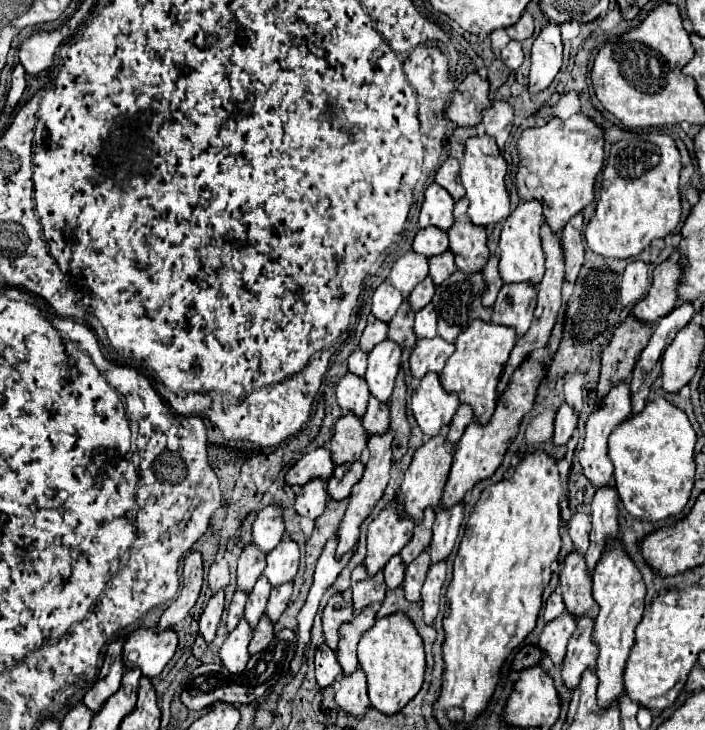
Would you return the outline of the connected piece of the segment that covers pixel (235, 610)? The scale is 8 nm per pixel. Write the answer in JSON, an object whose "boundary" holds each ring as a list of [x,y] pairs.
{"boundary":[[[240,590],[234,592],[232,604],[228,606],[228,618],[226,618],[226,622],[228,622],[228,630],[232,630],[232,628],[238,624],[238,620],[242,618],[246,600],[248,600],[248,594],[246,594],[246,592],[240,592]]]}

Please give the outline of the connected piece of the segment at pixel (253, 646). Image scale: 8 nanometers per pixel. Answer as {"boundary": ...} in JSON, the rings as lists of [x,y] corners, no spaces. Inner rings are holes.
{"boundary":[[[264,614],[254,630],[254,638],[250,642],[250,654],[256,654],[260,650],[264,650],[268,646],[268,642],[272,640],[274,636],[274,622]]]}

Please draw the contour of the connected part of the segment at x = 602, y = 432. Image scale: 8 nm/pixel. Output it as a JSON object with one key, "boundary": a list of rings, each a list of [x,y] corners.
{"boundary":[[[622,380],[618,382],[614,388],[610,388],[610,392],[604,396],[602,404],[588,416],[588,422],[586,422],[586,438],[584,438],[584,446],[578,454],[580,458],[580,464],[584,468],[584,476],[592,480],[594,486],[606,486],[610,482],[610,476],[612,476],[612,462],[610,462],[610,456],[608,456],[608,436],[610,432],[630,416],[632,412],[632,404],[630,404],[630,382],[628,380]]]}

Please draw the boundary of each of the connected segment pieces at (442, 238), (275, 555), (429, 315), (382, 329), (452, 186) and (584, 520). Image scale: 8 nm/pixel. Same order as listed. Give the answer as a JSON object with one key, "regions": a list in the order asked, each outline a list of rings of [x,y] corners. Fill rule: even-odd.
{"regions":[[[[422,228],[418,230],[414,244],[414,252],[424,254],[424,256],[436,256],[448,250],[448,232],[442,228]]],[[[284,538],[270,554],[268,554],[268,564],[264,570],[264,576],[268,576],[272,586],[284,584],[292,580],[298,572],[300,564],[300,548],[292,538]]],[[[434,304],[424,306],[420,312],[416,312],[416,324],[414,332],[418,338],[434,338],[436,332],[436,310]]],[[[372,318],[368,322],[368,326],[364,328],[362,338],[360,338],[360,350],[370,352],[378,342],[386,340],[386,334],[388,334],[388,324],[378,320],[378,318]]],[[[448,158],[436,172],[436,182],[442,188],[446,188],[454,200],[464,198],[464,188],[460,184],[458,172],[460,172],[460,162],[456,158]]],[[[574,514],[572,520],[568,522],[568,532],[570,532],[570,538],[576,546],[578,552],[586,552],[588,544],[590,544],[590,528],[592,528],[592,522],[590,522],[590,514]]]]}

